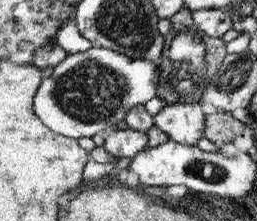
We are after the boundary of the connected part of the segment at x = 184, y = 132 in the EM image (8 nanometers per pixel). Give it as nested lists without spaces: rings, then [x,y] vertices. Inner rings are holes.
[[[190,98],[163,107],[153,116],[153,124],[163,130],[171,141],[200,145],[207,128],[206,119],[201,102]]]

